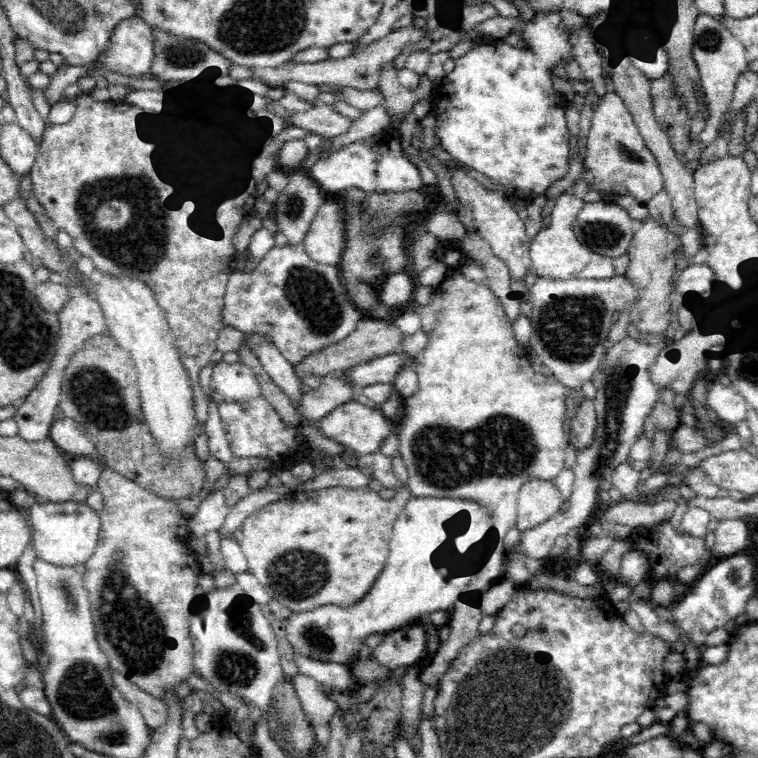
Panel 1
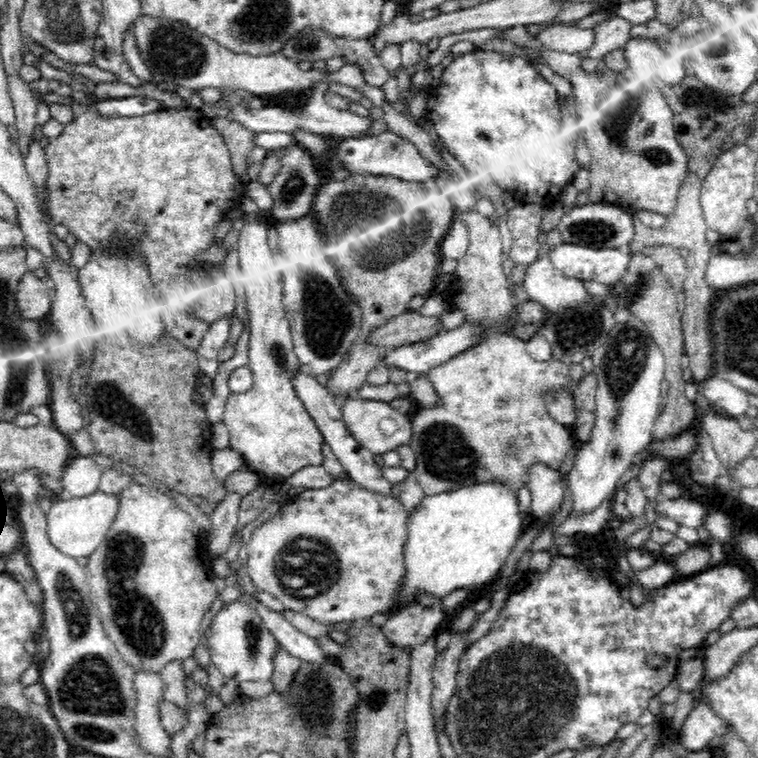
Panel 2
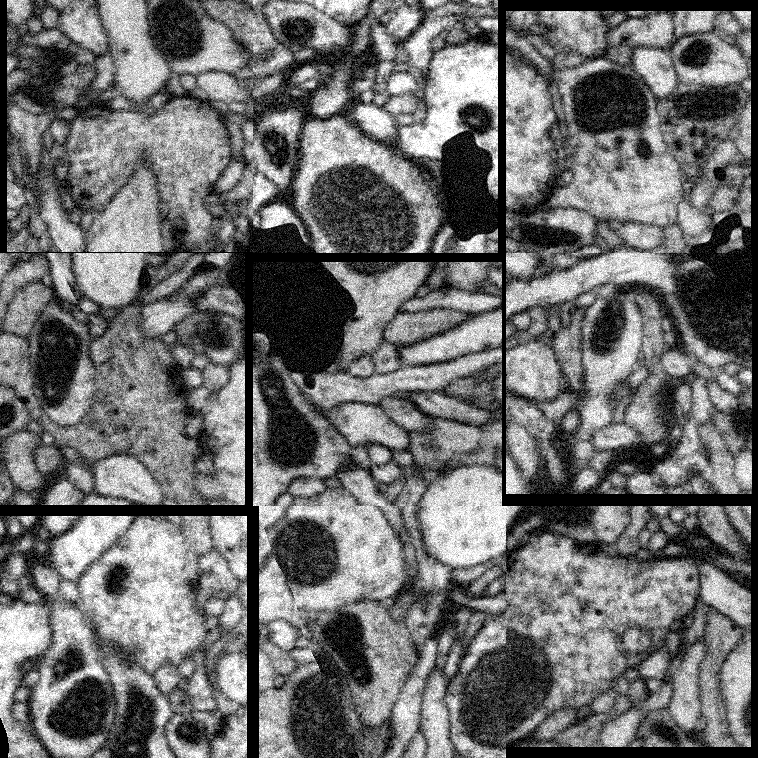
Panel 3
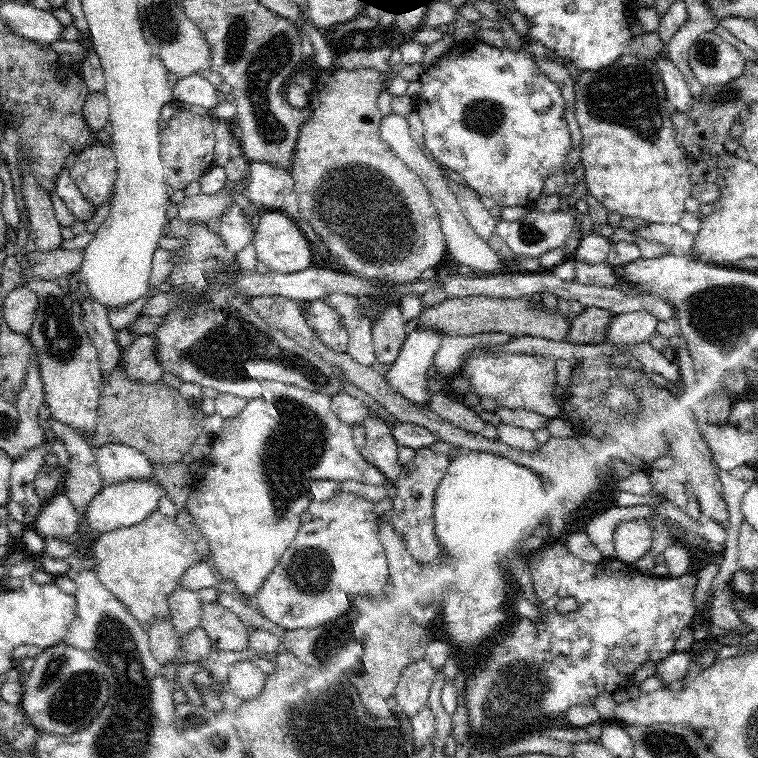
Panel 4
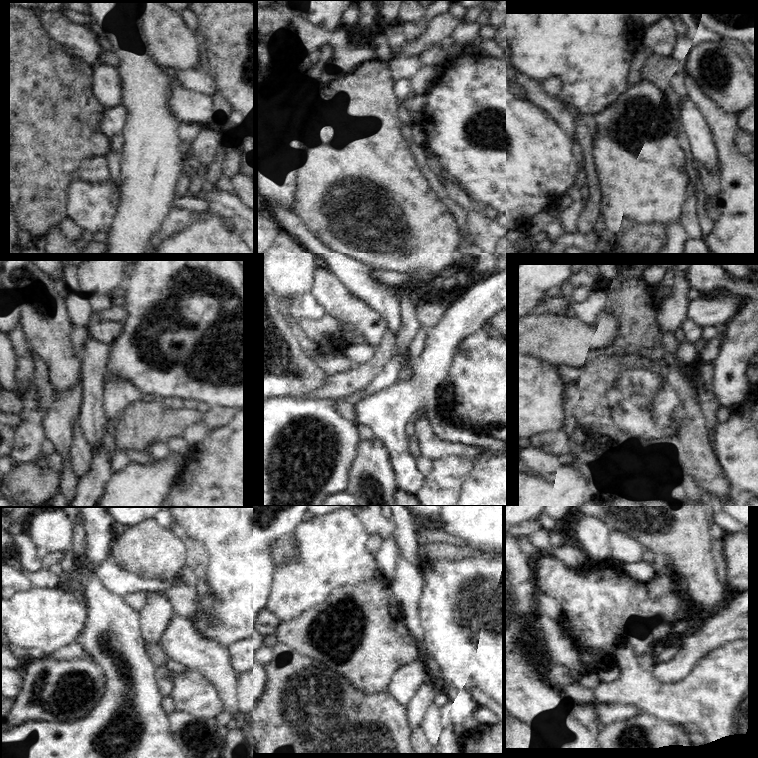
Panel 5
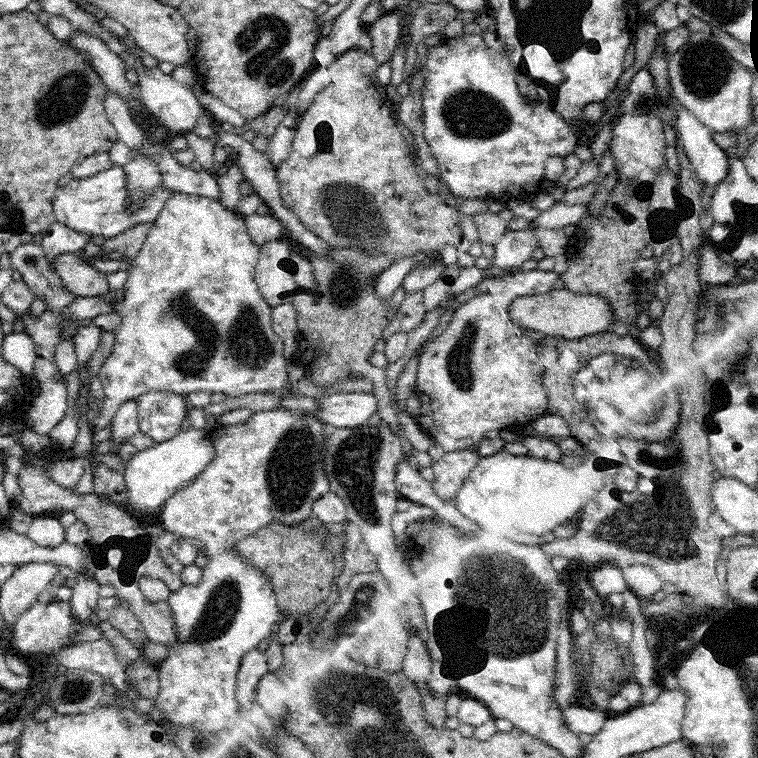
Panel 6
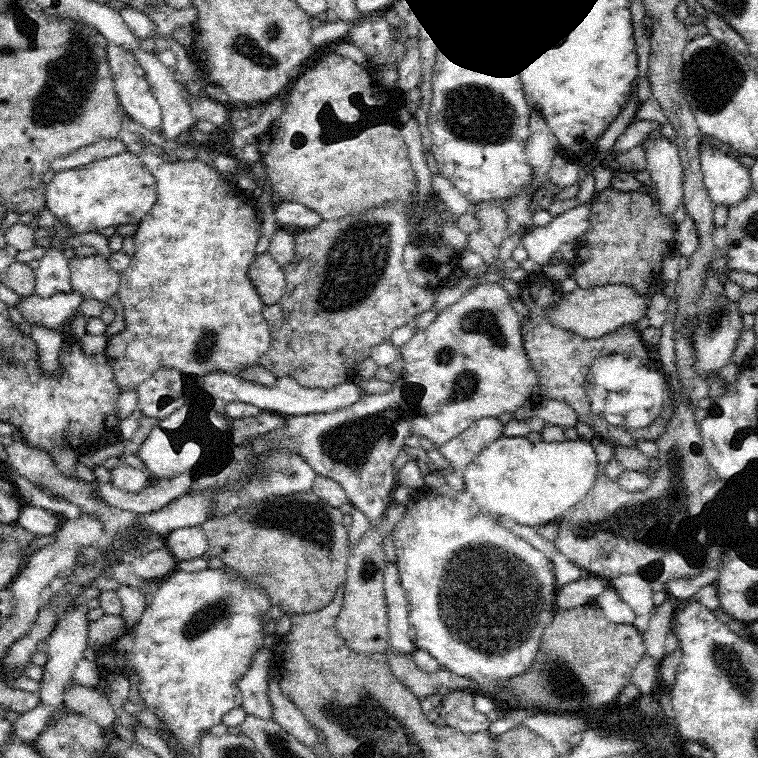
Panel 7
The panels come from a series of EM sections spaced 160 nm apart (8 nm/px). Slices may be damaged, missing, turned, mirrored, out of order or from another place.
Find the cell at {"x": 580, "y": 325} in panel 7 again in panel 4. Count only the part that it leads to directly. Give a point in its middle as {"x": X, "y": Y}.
{"x": 478, "y": 315}

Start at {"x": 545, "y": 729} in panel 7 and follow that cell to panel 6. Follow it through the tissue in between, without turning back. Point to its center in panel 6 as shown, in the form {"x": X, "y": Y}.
{"x": 582, "y": 720}

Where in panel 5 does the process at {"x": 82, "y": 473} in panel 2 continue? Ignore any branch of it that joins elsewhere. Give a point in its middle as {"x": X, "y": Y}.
{"x": 50, "y": 529}

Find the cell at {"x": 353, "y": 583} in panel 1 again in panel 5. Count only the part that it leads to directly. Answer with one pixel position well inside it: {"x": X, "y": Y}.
{"x": 331, "y": 549}

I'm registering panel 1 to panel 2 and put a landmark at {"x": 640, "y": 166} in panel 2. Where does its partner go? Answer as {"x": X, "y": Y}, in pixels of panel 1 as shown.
{"x": 634, "y": 169}

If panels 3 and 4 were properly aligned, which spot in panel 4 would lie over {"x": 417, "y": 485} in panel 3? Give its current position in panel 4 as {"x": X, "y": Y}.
{"x": 419, "y": 482}

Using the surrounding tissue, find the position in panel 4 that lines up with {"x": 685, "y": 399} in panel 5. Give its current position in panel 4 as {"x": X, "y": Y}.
{"x": 660, "y": 391}

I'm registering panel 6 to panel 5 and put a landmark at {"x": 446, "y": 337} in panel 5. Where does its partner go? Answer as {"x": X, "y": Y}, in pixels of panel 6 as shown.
{"x": 439, "y": 339}

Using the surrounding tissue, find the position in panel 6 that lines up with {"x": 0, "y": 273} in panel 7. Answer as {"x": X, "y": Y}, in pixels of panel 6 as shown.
{"x": 0, "y": 283}

